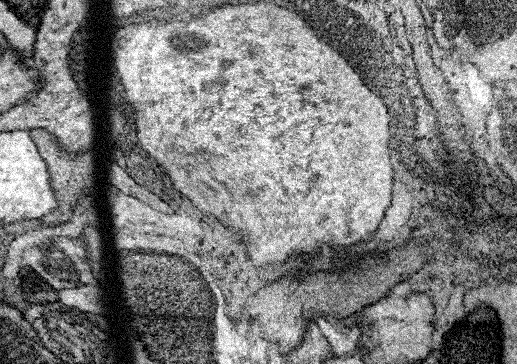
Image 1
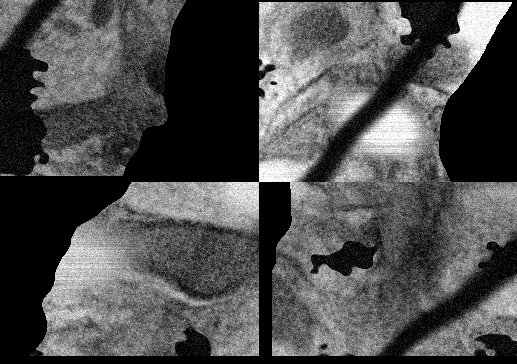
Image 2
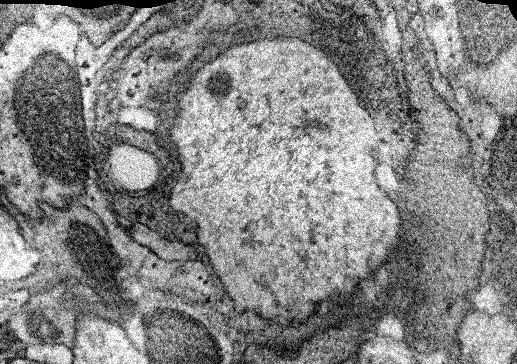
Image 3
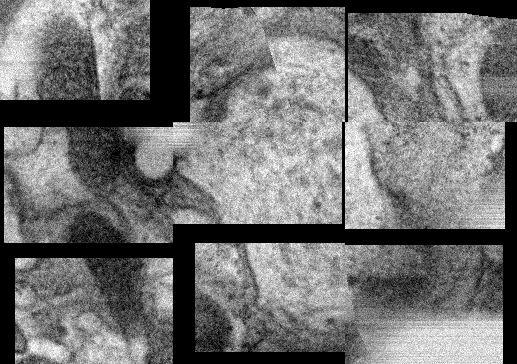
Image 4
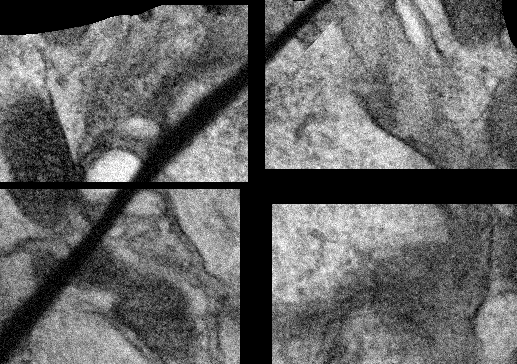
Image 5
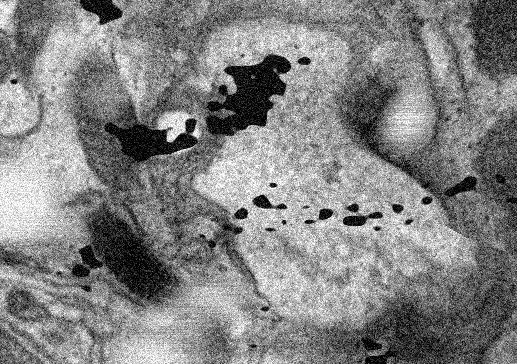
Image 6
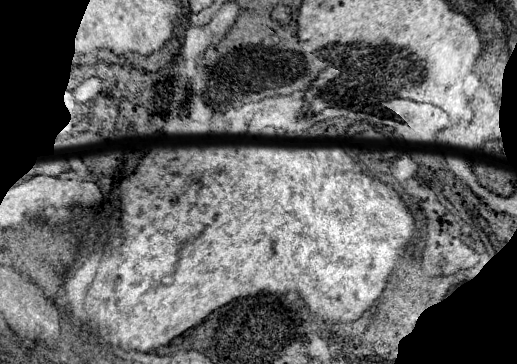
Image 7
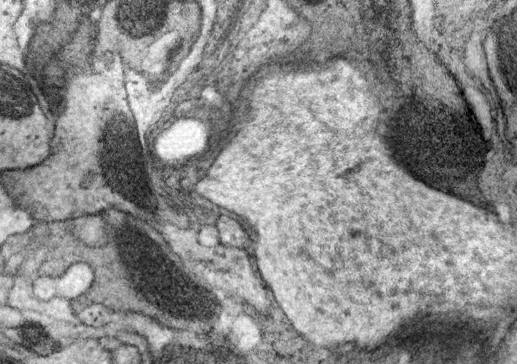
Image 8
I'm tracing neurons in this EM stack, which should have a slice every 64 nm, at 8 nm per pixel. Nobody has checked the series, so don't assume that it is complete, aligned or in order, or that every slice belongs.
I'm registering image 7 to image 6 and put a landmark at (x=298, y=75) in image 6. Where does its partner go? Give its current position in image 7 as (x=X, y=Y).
(x=340, y=272)

